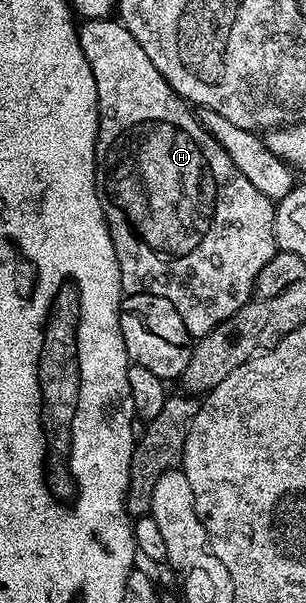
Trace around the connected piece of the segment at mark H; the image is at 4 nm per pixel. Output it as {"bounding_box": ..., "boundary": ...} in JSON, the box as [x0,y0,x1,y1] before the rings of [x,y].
{"bounding_box":[77,19,279,339],"boundary":[[[106,19],[104,21],[85,21],[80,26],[77,34],[77,42],[83,47],[83,55],[87,59],[87,63],[91,67],[91,75],[95,77],[95,91],[97,92],[97,194],[101,200],[103,207],[103,215],[105,221],[109,225],[109,234],[113,240],[113,246],[117,252],[119,259],[119,267],[121,268],[121,292],[122,294],[150,293],[155,296],[162,296],[163,299],[170,300],[174,304],[176,311],[182,316],[183,323],[189,332],[190,338],[200,339],[206,333],[212,331],[216,325],[222,325],[224,321],[228,321],[231,315],[235,315],[235,311],[239,311],[254,296],[253,284],[259,275],[259,271],[263,271],[263,267],[267,267],[267,263],[276,255],[279,250],[277,248],[277,240],[275,239],[275,227],[273,226],[273,211],[275,203],[271,199],[267,199],[267,195],[263,195],[263,191],[258,191],[252,183],[247,179],[247,175],[243,175],[235,167],[235,163],[231,163],[231,159],[227,155],[227,151],[223,151],[223,147],[206,131],[196,116],[193,117],[190,106],[182,101],[180,97],[174,93],[170,85],[163,79],[163,75],[155,67],[155,63],[151,63],[151,59],[147,59],[147,53],[143,51],[143,47],[139,47],[139,43],[135,43],[135,35],[131,35],[131,31],[127,31],[127,27],[122,25],[120,20]]]}

